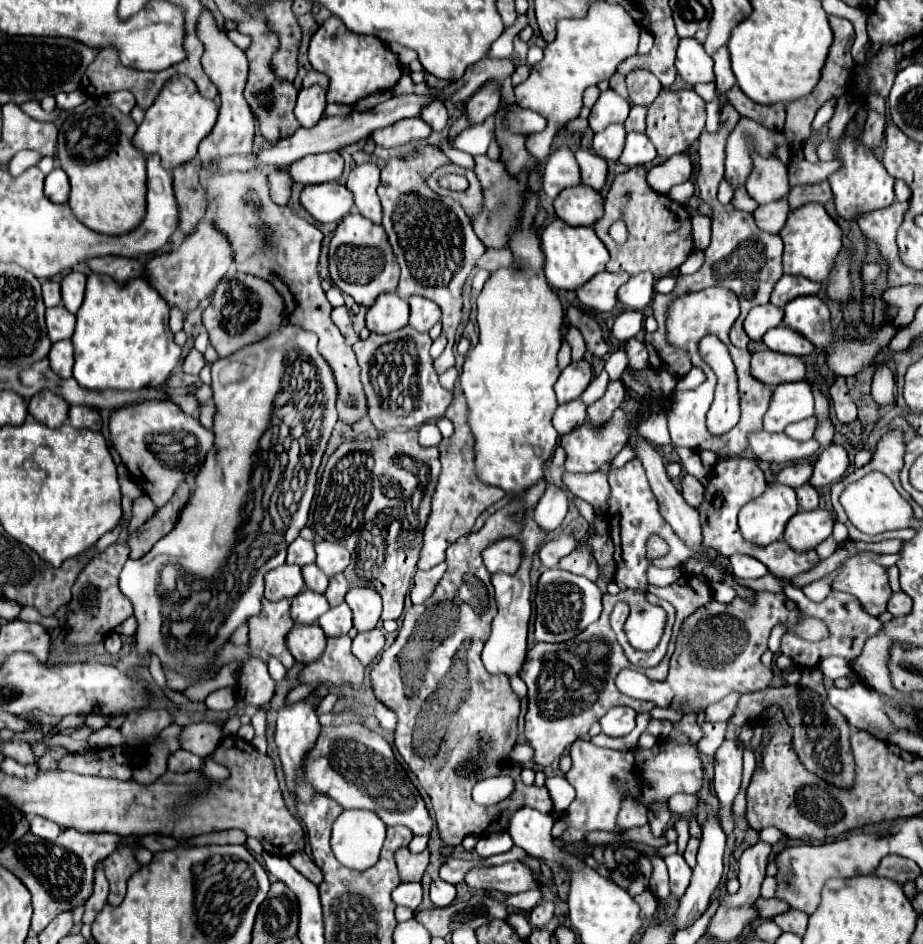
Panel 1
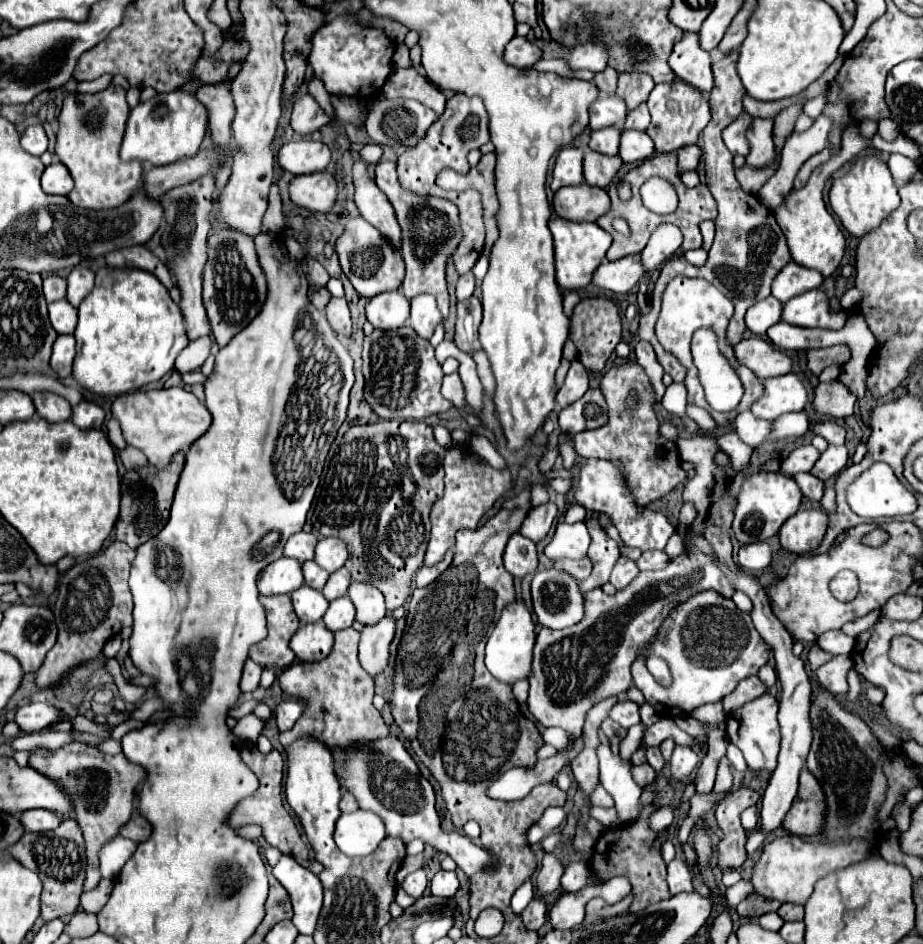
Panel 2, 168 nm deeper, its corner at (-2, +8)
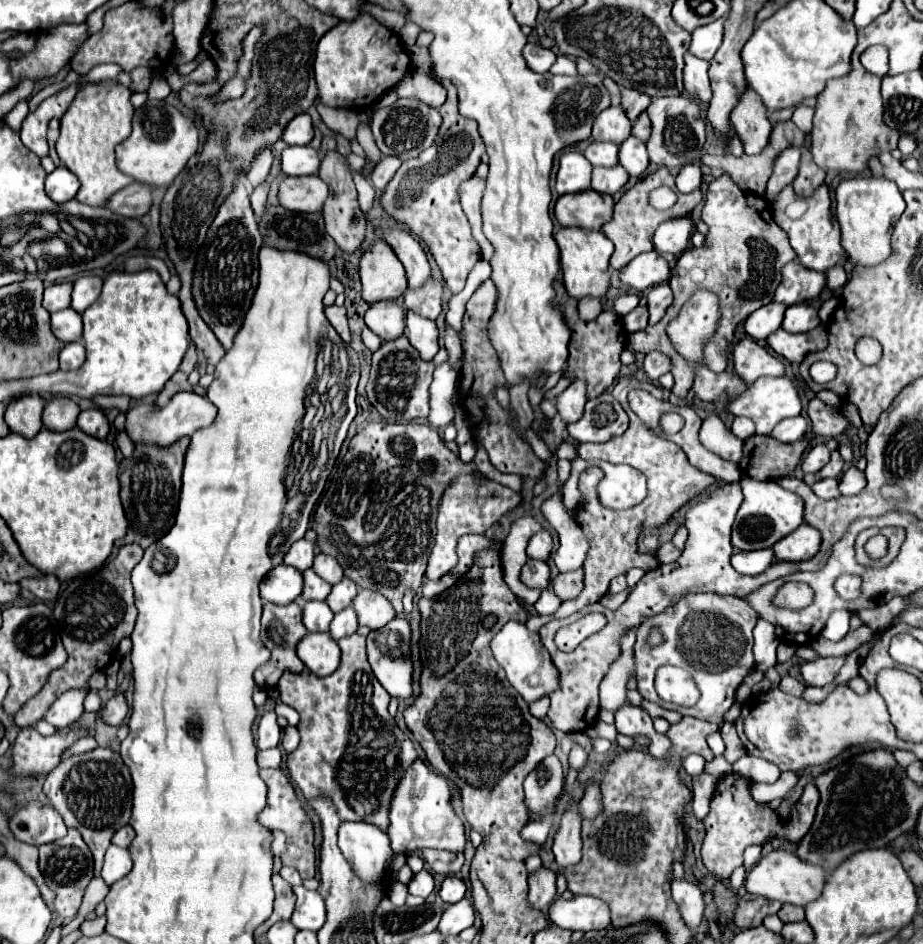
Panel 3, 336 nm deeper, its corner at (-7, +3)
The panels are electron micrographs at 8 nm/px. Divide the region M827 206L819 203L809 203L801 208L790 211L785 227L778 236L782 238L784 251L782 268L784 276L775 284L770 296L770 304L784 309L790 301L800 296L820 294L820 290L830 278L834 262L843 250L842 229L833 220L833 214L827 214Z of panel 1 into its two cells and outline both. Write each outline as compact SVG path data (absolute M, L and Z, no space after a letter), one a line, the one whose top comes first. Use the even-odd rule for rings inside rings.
M809 203L801 208L790 211L785 227L778 236L782 238L784 251L782 254L782 268L784 274L803 276L825 284L830 278L830 271L834 262L843 250L842 229L833 220L833 214L827 214L827 206L819 203Z
M784 274L779 282L775 284L775 288L770 296L770 304L777 308L784 309L784 306L790 301L800 296L810 296L820 294L823 284L808 280L803 276L794 276Z

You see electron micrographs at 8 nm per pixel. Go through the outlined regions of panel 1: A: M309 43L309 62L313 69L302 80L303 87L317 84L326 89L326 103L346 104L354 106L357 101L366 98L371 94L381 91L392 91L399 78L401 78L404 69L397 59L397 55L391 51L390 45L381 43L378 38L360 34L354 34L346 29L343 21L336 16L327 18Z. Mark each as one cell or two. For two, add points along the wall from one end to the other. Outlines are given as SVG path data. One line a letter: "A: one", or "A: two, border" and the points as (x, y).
A: two, border (313, 69), (321, 71), (328, 78), (326, 89)

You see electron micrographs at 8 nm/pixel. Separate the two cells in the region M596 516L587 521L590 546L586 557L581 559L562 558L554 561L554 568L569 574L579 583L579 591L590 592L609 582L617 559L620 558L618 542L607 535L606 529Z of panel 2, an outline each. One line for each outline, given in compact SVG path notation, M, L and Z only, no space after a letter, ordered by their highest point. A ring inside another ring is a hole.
M592 516L585 521L590 535L590 546L586 557L591 560L592 571L586 580L578 582L579 591L582 593L600 588L609 582L615 563L620 558L618 542L607 535L606 529L597 519L596 516Z
M589 557L581 559L562 558L554 561L554 568L561 570L561 572L569 574L575 581L582 582L591 575L592 563Z

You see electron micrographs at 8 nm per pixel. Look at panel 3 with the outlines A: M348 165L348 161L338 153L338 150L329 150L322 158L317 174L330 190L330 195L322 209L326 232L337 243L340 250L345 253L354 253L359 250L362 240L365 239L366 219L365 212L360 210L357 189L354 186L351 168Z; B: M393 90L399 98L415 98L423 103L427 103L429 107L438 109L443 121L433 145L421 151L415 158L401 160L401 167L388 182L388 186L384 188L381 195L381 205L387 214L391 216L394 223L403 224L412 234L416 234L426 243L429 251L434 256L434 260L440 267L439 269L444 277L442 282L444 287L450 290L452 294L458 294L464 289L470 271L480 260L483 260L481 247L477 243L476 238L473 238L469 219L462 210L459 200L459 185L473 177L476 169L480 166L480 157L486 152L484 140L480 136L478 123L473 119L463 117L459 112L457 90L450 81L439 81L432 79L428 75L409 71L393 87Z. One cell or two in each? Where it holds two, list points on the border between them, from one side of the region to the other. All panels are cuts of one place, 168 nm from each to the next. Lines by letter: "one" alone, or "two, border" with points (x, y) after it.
A: one
B: two, border (440, 81), (446, 92), (446, 98), (443, 105), (437, 108)

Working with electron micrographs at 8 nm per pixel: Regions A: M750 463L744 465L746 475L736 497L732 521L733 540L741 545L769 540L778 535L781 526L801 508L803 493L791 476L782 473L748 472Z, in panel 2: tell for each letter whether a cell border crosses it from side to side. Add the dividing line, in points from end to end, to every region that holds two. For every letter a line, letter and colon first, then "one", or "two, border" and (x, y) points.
A: one

